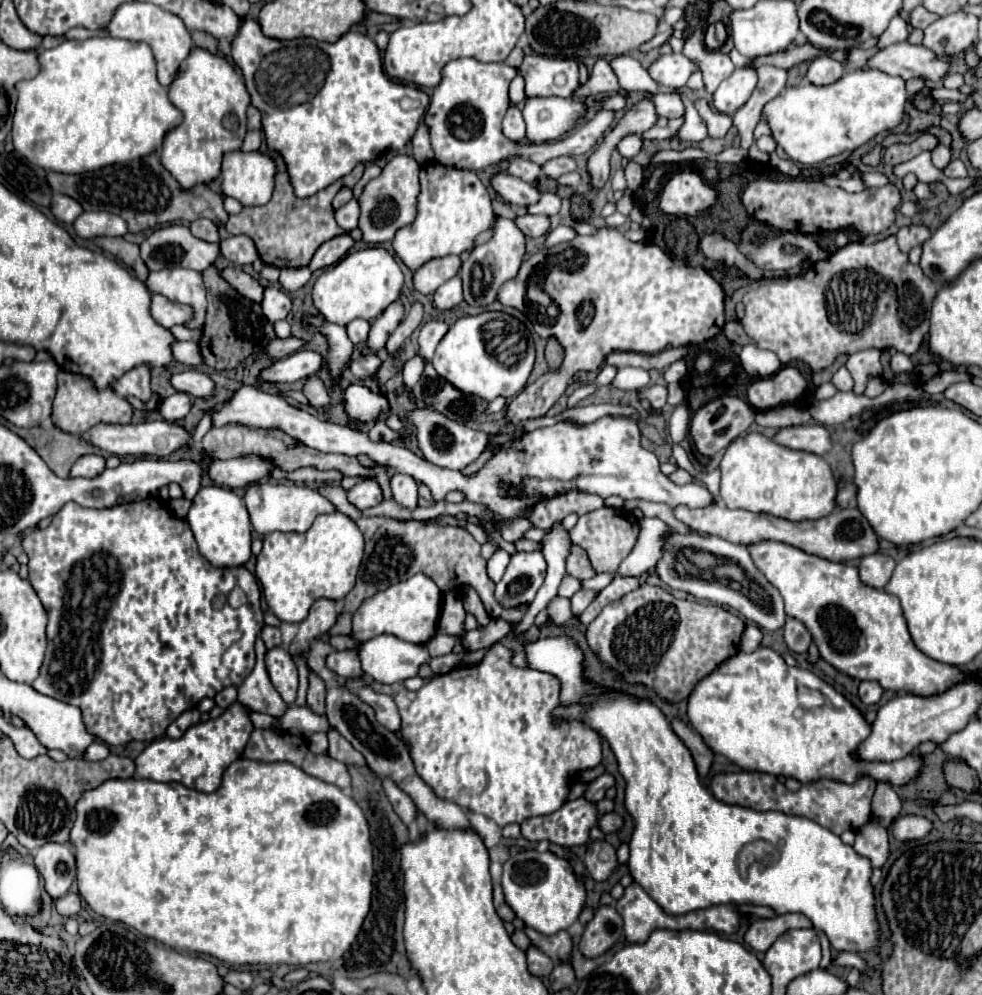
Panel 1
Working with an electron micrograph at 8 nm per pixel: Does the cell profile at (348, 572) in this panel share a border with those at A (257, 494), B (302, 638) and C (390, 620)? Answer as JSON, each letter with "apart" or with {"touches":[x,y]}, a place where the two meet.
{"A":{"touches":[300,532]},"B":{"touches":[314,602]},"C":"apart"}

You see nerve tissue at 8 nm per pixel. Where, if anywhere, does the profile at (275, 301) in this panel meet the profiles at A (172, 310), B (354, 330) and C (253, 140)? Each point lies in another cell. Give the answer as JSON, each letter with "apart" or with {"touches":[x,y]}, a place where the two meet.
{"A":"apart","B":"apart","C":"apart"}

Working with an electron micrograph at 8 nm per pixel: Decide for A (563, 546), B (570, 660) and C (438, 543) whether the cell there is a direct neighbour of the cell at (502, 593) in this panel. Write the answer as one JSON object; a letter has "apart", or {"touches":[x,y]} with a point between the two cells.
{"A":{"touches":[544,578]},"B":"apart","C":{"touches":[504,606]}}

